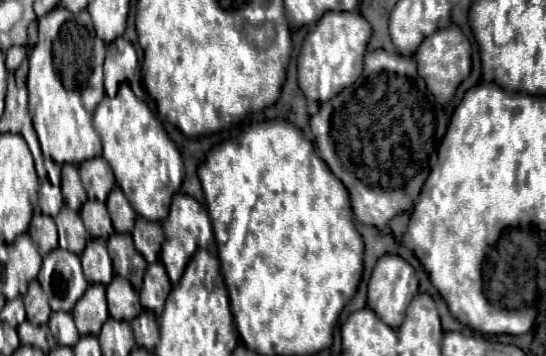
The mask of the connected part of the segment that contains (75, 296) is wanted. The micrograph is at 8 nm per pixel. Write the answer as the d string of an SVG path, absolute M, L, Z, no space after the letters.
M54 249L44 257L38 281L50 301L52 311L72 311L88 287L80 257L66 249Z

